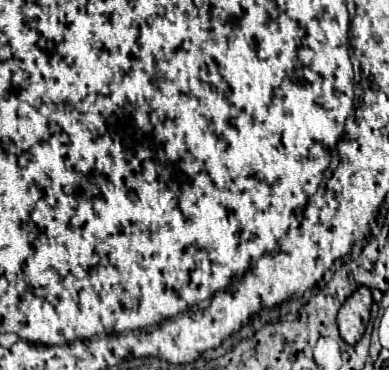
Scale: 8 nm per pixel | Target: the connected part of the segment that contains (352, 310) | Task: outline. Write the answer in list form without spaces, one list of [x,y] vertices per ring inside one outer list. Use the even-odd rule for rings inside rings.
[[[361,286],[357,288],[347,302],[341,306],[339,316],[337,316],[337,324],[339,324],[339,334],[341,338],[353,346],[357,344],[357,340],[361,338],[363,330],[365,330],[365,320],[369,320],[369,310],[371,310],[371,294],[369,288]]]

